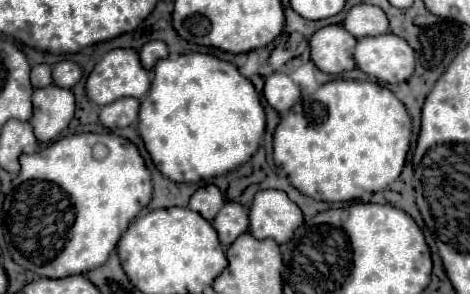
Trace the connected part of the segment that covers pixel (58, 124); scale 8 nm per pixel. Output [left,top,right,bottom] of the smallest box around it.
[31,84,75,144]

